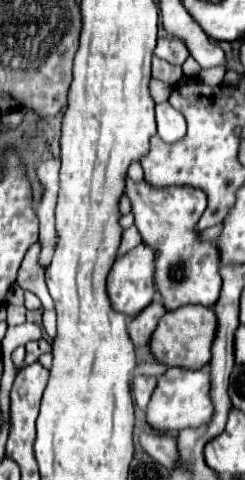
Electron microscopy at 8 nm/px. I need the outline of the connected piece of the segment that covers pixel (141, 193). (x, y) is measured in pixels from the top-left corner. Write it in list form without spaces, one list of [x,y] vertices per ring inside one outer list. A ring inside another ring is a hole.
[[[126,178],[126,194],[132,200],[132,214],[136,216],[136,226],[142,234],[142,240],[146,240],[146,244],[150,244],[152,248],[156,248],[158,252],[158,260],[156,260],[156,292],[162,298],[162,304],[166,306],[166,310],[176,310],[184,304],[202,304],[202,306],[214,306],[214,302],[220,296],[220,286],[222,286],[222,278],[220,278],[220,252],[214,246],[212,240],[202,240],[200,238],[200,230],[196,230],[196,222],[200,220],[202,212],[206,210],[206,194],[202,194],[202,190],[190,188],[190,186],[178,186],[178,188],[168,188],[168,190],[158,190],[152,188],[146,182],[132,182],[130,178]]]

